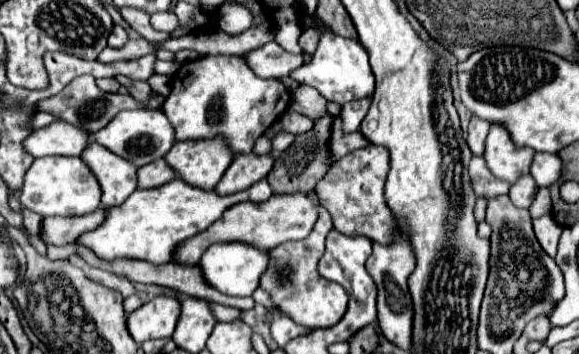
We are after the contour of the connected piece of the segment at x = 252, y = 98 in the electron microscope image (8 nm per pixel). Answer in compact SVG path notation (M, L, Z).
M206 56L184 62L172 78L164 114L176 130L176 140L224 138L230 152L248 154L254 142L290 106L290 90L280 80L258 78L242 56Z

